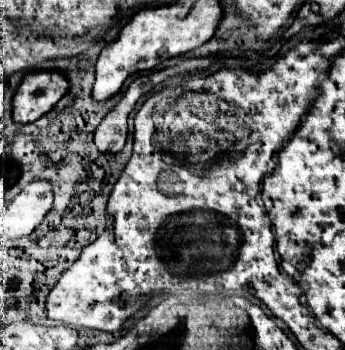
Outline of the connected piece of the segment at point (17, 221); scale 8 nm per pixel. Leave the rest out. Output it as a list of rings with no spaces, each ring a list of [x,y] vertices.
[[[48,181],[28,183],[10,203],[4,215],[4,233],[8,239],[30,235],[52,209],[52,187]]]

